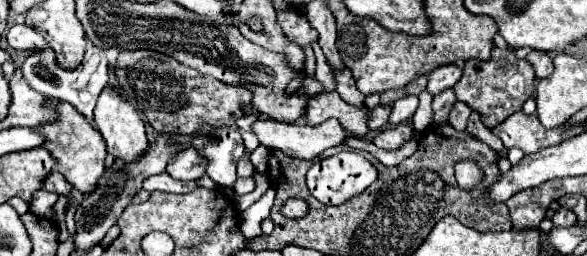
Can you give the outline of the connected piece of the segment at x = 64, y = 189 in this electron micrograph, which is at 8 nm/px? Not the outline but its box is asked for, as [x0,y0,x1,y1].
[43,172,71,212]

